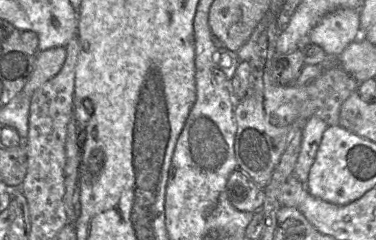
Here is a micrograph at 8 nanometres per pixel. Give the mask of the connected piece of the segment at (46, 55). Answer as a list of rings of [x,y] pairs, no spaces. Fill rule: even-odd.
[[[61,46],[37,52],[33,71],[21,92],[32,97],[38,88],[60,72],[66,56],[66,47]]]

